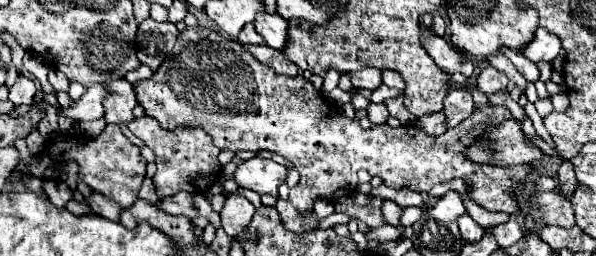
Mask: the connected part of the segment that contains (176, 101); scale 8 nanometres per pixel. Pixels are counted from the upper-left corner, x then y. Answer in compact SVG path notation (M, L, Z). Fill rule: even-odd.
M200 25L186 27L176 41L174 51L162 61L162 65L152 73L150 79L138 81L134 85L138 105L144 107L144 113L160 123L162 129L180 129L180 127L202 127L214 141L218 149L230 151L274 151L286 157L296 171L300 173L300 183L290 189L290 203L306 213L312 211L316 199L340 199L348 193L356 191L356 173L360 169L370 171L370 175L378 175L394 189L412 189L416 193L428 193L436 183L446 179L464 179L470 191L472 201L476 201L486 211L504 211L508 215L520 213L520 203L516 199L518 185L526 181L526 177L534 171L530 165L516 165L516 167L500 167L494 163L478 165L468 159L468 149L486 137L486 129L500 125L512 119L510 111L500 105L488 105L484 109L476 109L466 121L448 129L440 137L430 137L422 129L414 129L410 125L400 125L392 129L388 123L372 125L372 129L364 131L356 119L348 119L342 113L334 113L332 105L314 89L310 81L302 75L284 77L274 73L270 67L256 61L250 51L234 39L222 37L210 29Z

